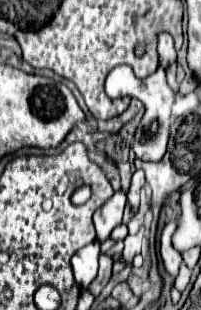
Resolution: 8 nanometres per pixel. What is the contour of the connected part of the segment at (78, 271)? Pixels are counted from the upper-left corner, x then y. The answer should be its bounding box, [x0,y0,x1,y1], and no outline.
[72,241,100,289]

